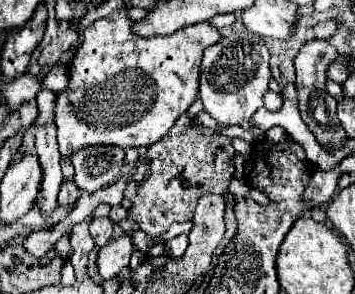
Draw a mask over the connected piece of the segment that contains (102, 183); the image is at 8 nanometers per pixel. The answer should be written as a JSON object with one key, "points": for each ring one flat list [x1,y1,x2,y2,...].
{"points":[[88,147,78,151,72,157,74,165,74,183,80,191,96,193,106,189,122,175,124,165,124,151,120,147]]}

